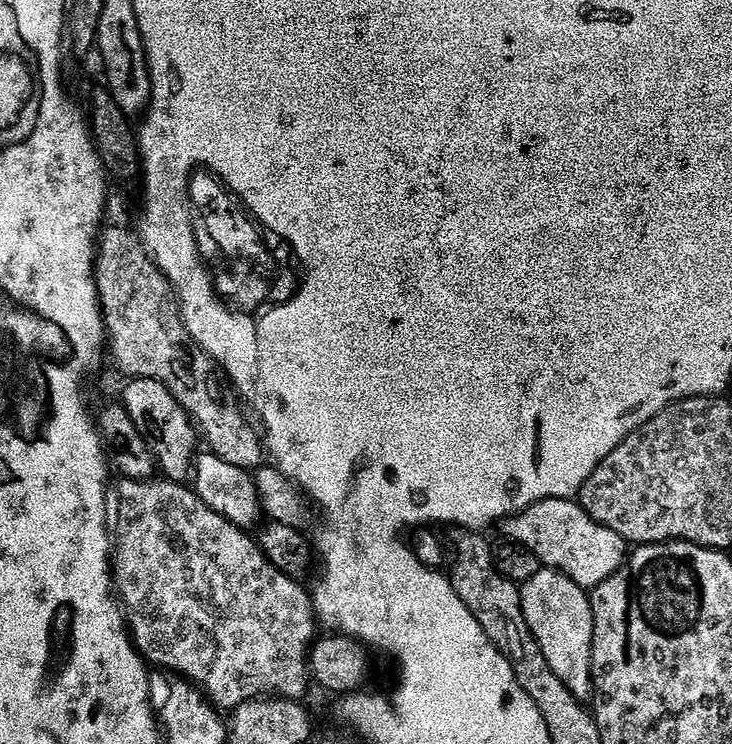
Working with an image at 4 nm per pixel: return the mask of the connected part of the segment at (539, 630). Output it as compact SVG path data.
M541 567L540 573L522 585L520 605L524 607L524 617L532 631L532 637L538 642L550 670L558 674L577 700L584 702L593 695L592 690L592 647L594 646L594 614L592 613L592 597L585 589L580 588L566 574L556 572L552 568Z

